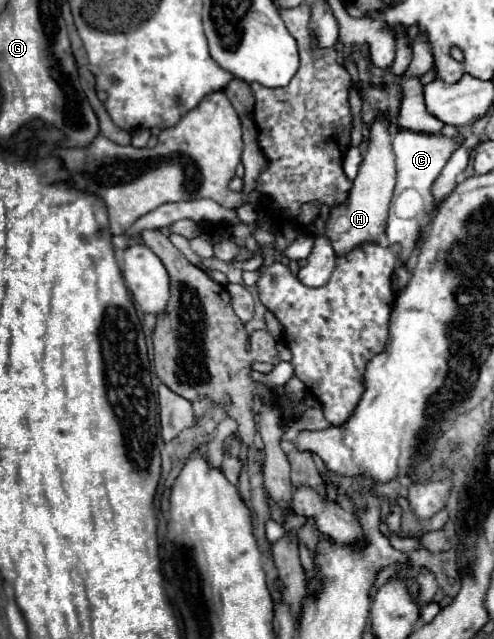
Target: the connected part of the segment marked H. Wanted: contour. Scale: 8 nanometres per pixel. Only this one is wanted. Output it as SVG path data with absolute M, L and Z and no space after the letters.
M385 111L379 113L369 127L369 147L359 165L359 173L353 179L353 187L349 191L347 201L335 207L329 215L325 237L331 241L337 255L345 255L347 251L351 251L351 247L359 243L377 241L377 233L385 229L389 201L391 201L393 187L395 187L395 153L391 149L389 121L385 115L387 115Z

